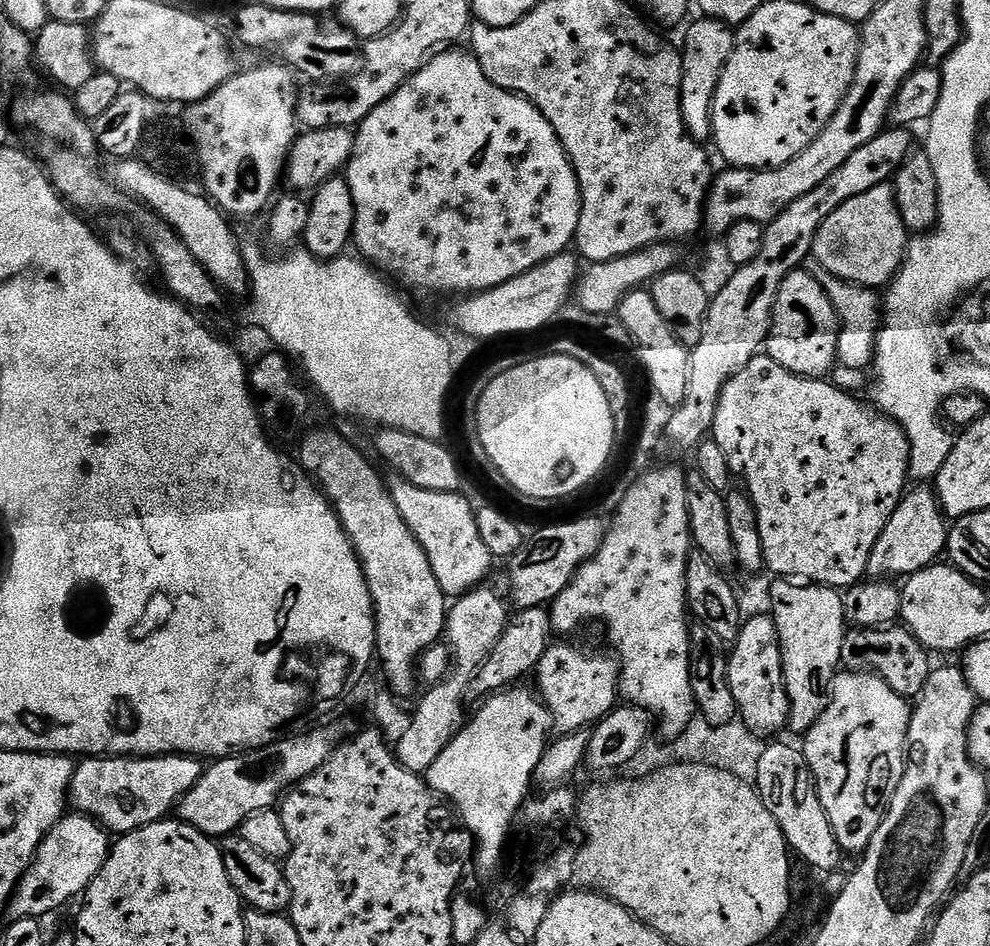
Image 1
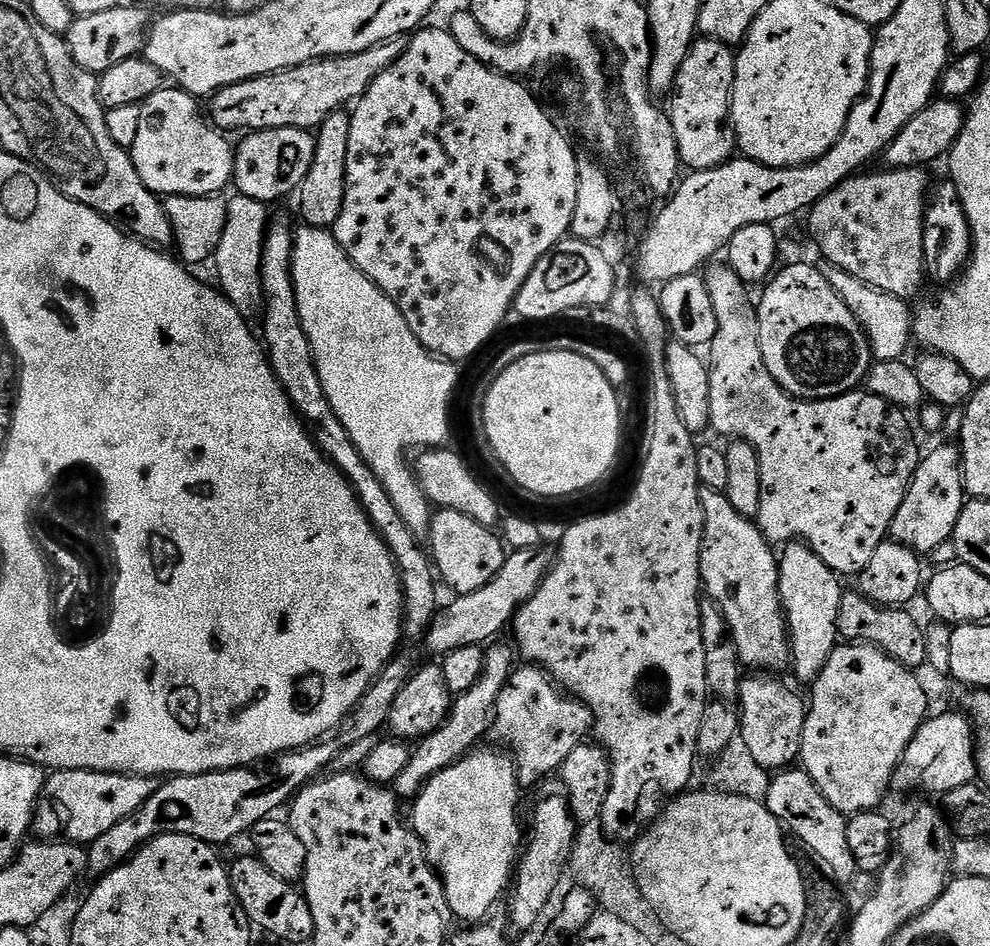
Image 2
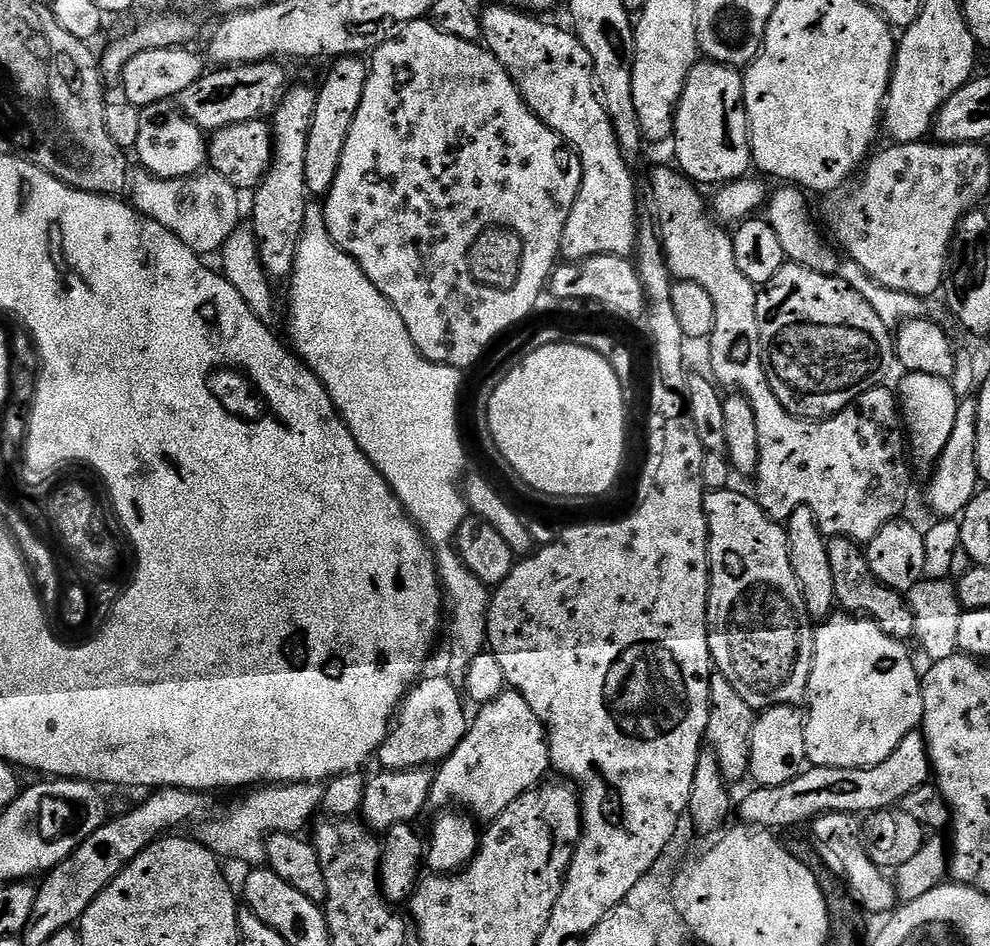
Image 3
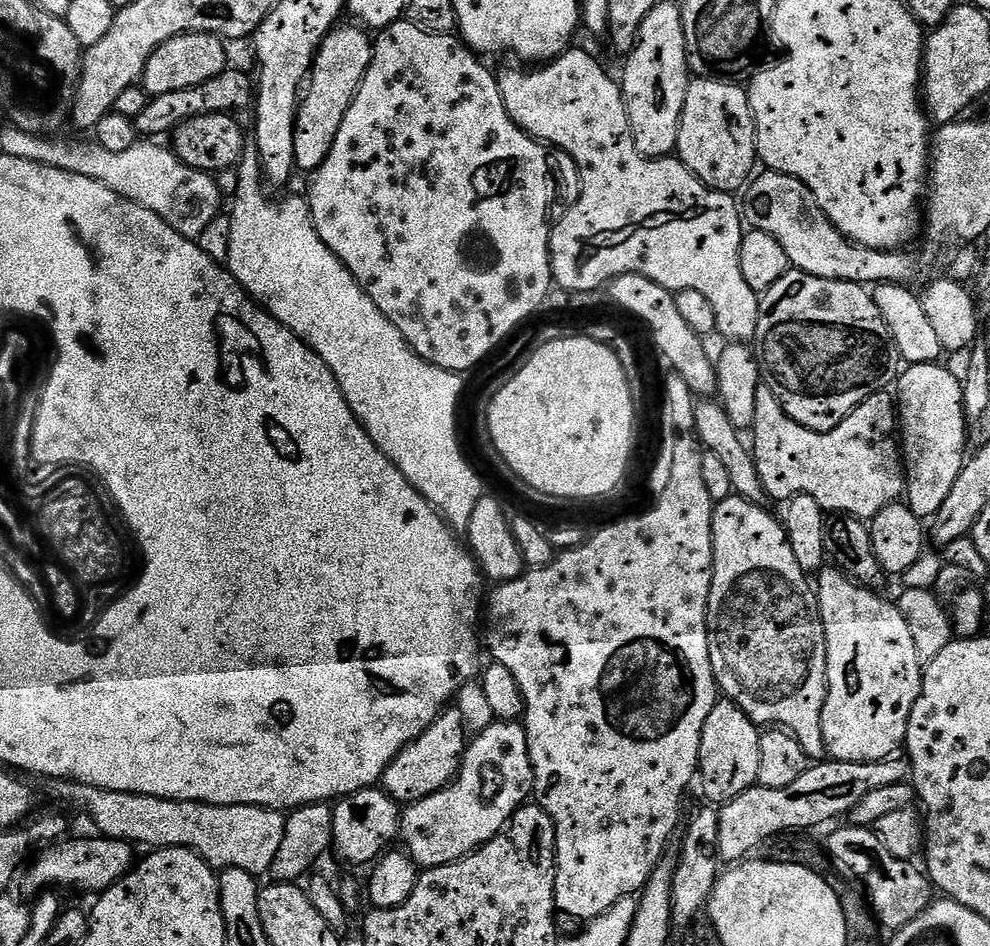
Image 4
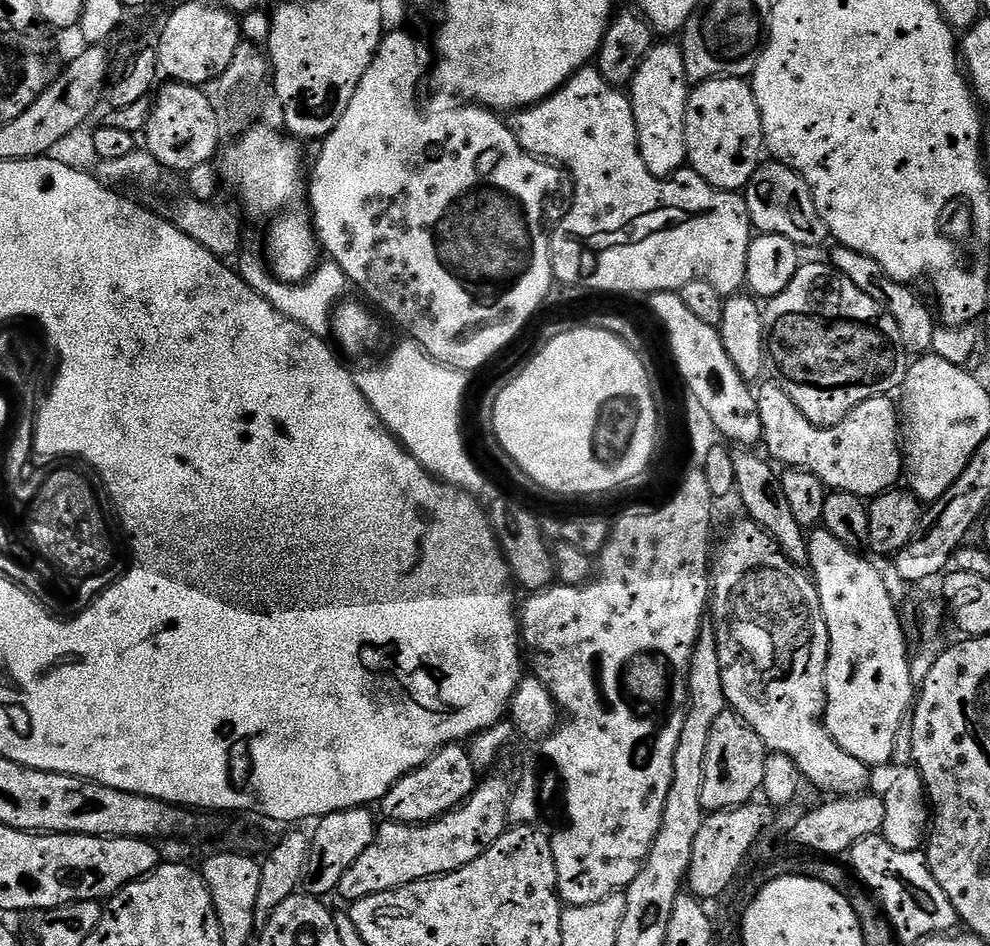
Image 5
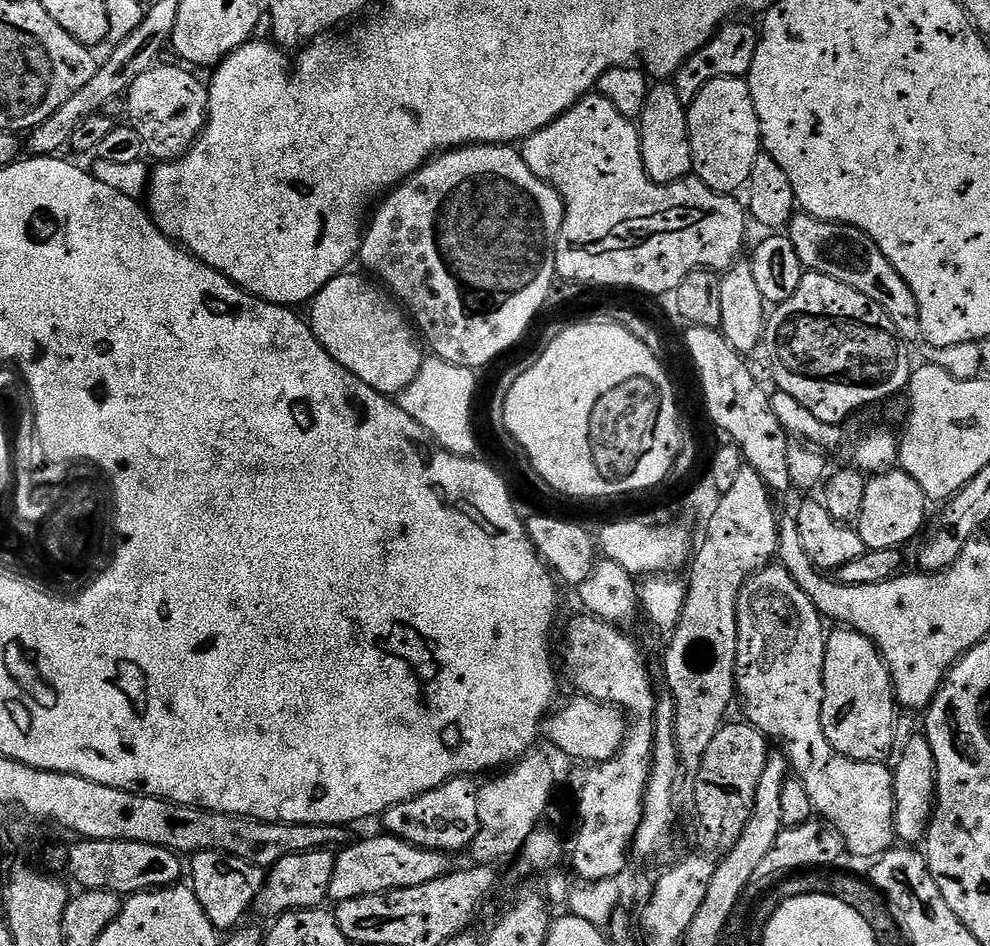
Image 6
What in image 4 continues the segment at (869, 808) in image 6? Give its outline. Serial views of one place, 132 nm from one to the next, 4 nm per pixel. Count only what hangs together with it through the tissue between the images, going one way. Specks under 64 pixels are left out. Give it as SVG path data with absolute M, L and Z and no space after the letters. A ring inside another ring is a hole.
M735 494L719 501L712 509L712 589L708 599L710 662L714 670L717 689L727 699L735 702L756 725L783 728L791 732L794 738L798 738L798 746L806 750L809 761L820 762L826 756L822 738L822 706L828 697L828 655L826 654L826 634L820 613L820 599L816 596L809 573L804 572L802 566L798 566L798 558L794 558L794 550L790 550L790 542L783 523L777 517L775 520L766 509L764 504L755 504Z

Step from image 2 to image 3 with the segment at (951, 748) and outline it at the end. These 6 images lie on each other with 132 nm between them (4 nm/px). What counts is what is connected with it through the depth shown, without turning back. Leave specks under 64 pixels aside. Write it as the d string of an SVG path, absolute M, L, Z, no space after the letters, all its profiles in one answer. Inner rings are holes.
M917 730L906 734L906 738L902 738L898 750L894 750L894 754L890 754L890 758L886 758L886 762L873 768L838 770L837 768L809 767L808 771L803 772L798 778L794 778L794 782L786 782L786 786L753 787L749 797L738 804L738 816L740 812L741 818L744 819L741 821L745 825L755 826L760 830L777 830L776 828L792 828L795 824L805 823L804 825L807 825L809 822L817 820L819 816L825 816L831 812L851 812L853 814L883 812L895 809L900 800L906 798L906 794L918 790L918 786L929 783L931 776L932 762L928 757L928 744L924 740L923 731Z

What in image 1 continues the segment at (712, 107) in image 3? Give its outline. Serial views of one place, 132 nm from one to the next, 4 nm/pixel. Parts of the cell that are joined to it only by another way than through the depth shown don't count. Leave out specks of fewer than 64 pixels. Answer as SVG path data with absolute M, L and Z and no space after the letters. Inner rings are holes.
M699 18L688 28L684 36L683 58L684 73L680 87L680 105L684 125L694 140L711 141L712 138L712 103L722 70L736 45L736 32L720 20Z

